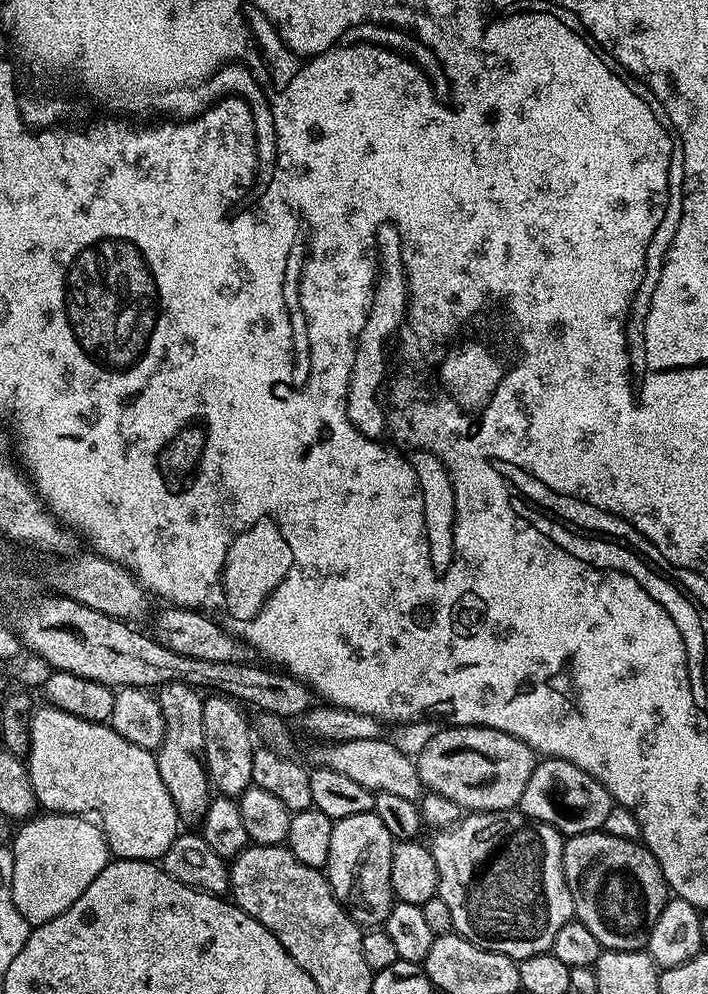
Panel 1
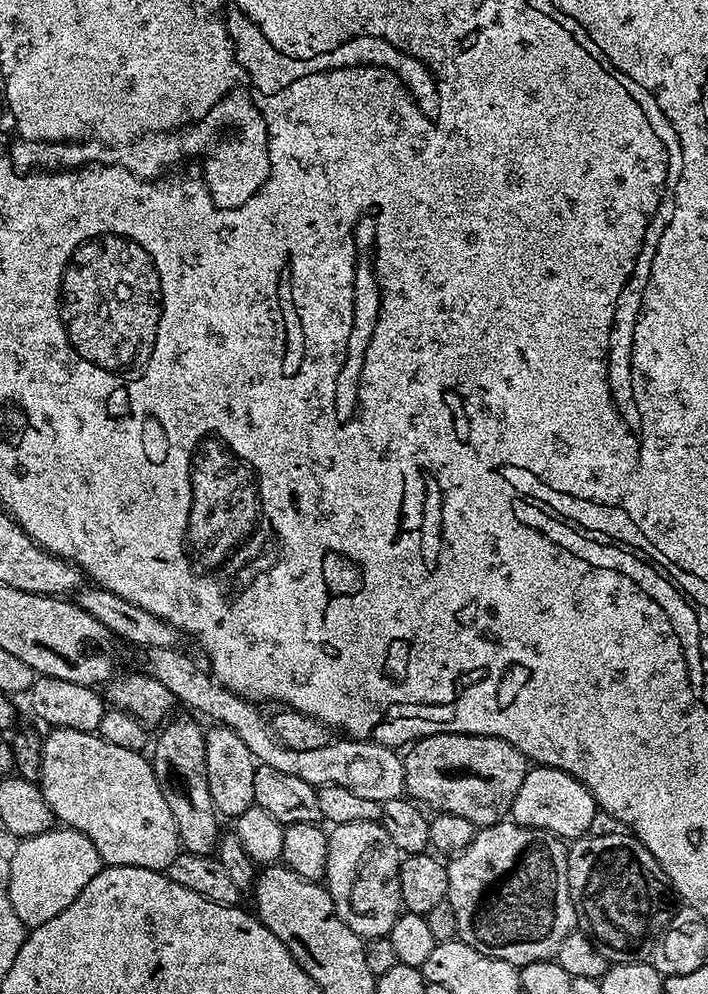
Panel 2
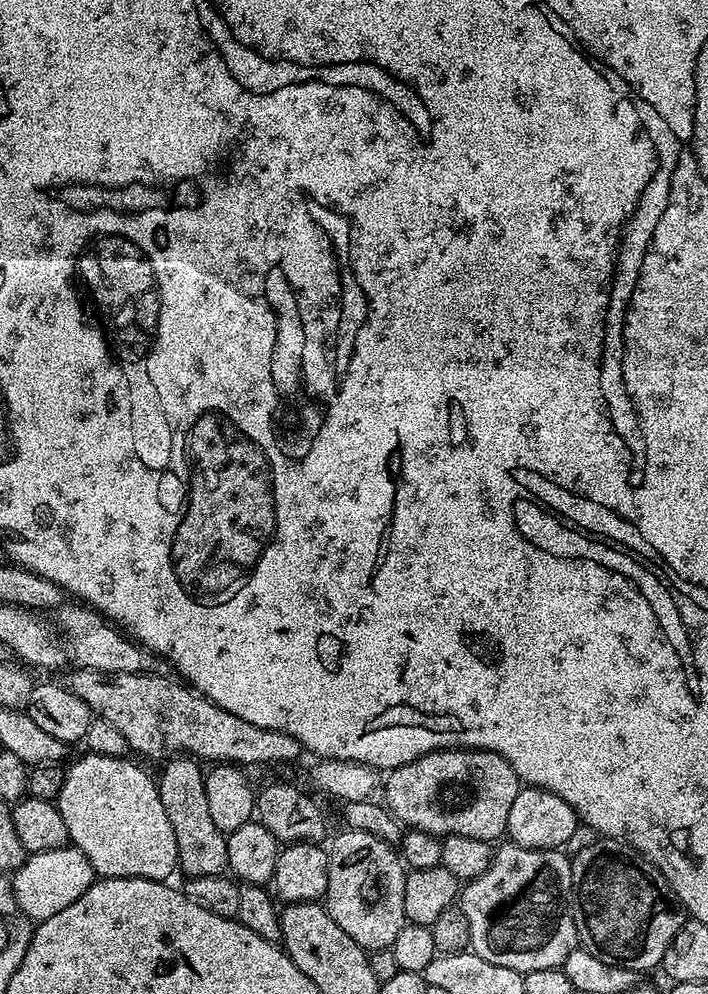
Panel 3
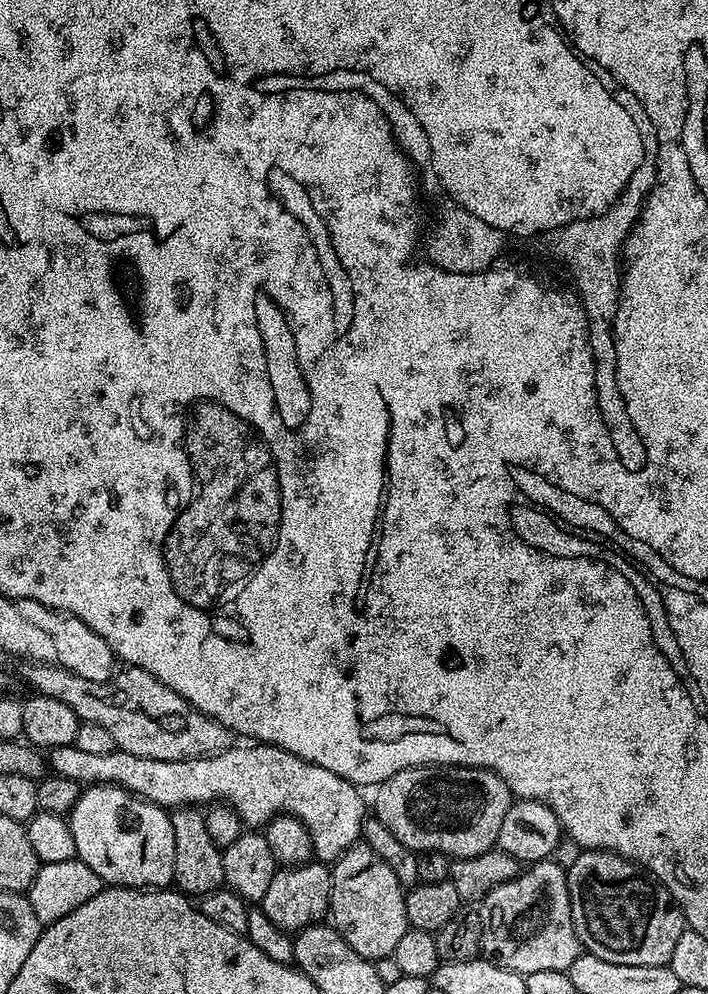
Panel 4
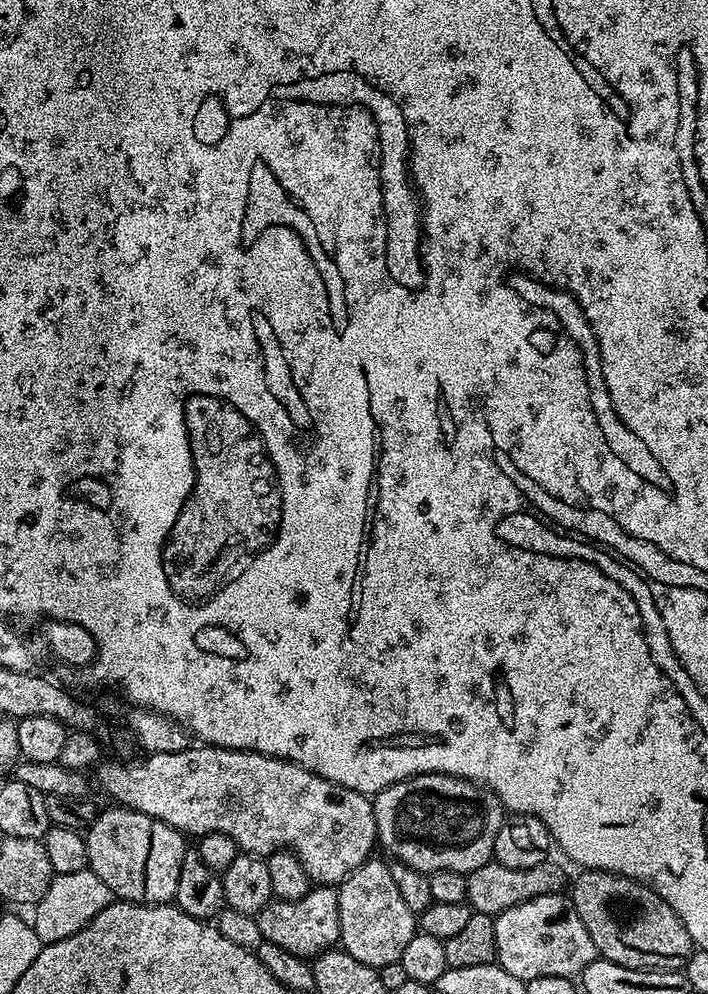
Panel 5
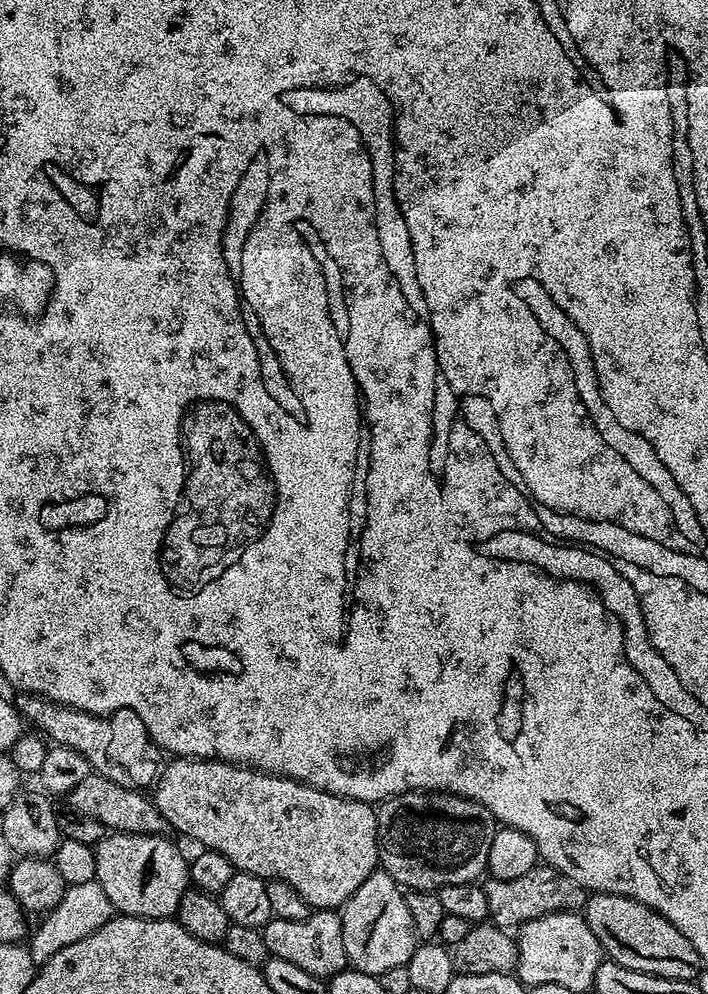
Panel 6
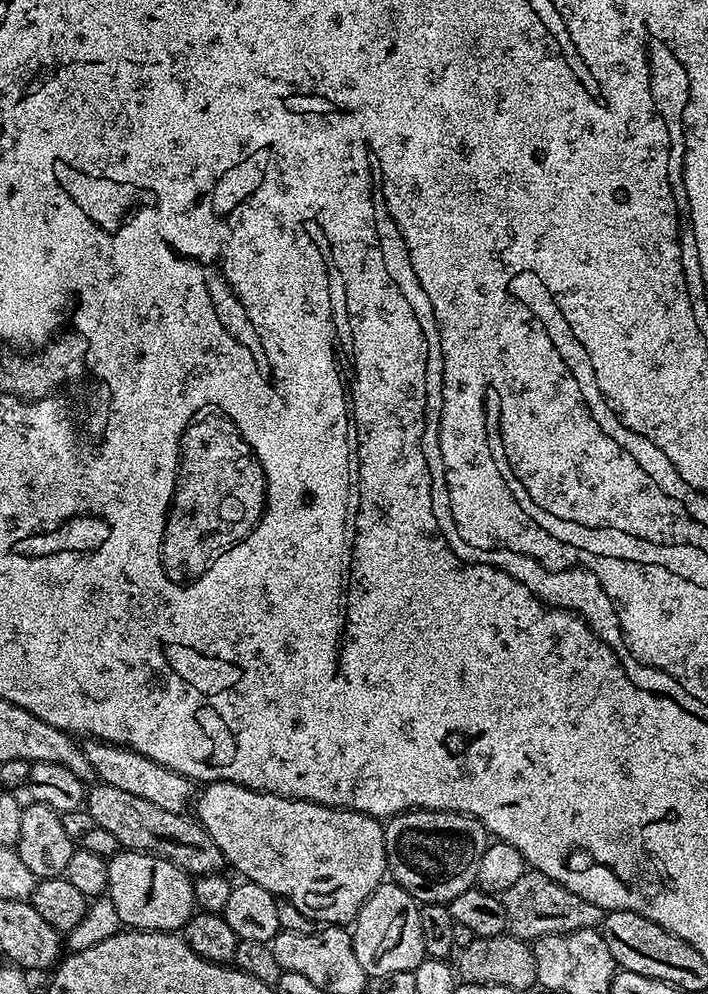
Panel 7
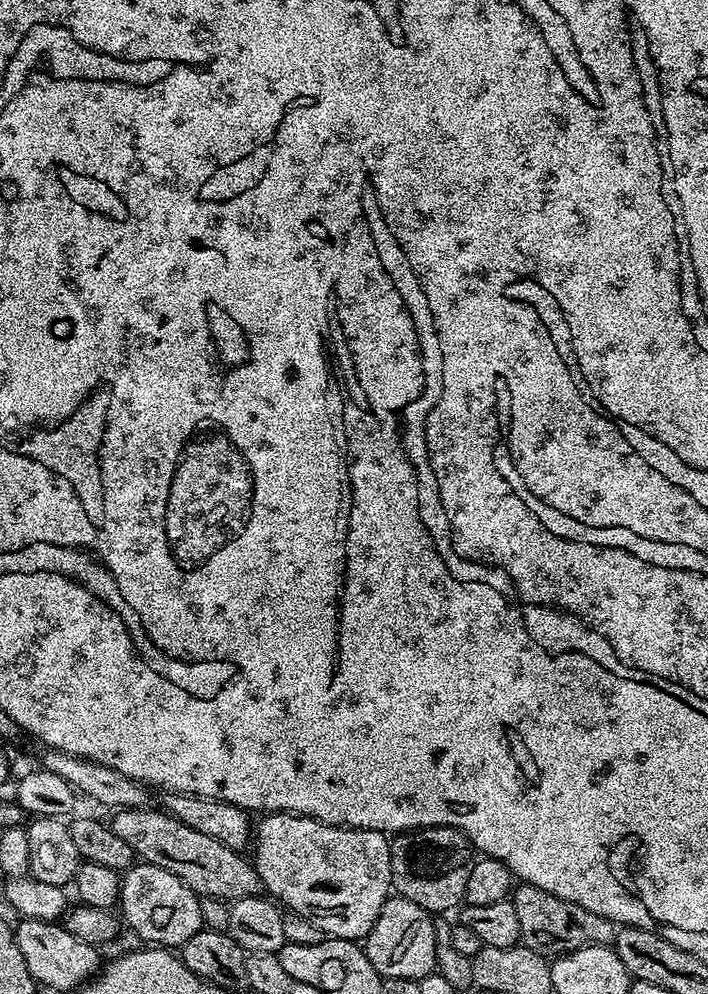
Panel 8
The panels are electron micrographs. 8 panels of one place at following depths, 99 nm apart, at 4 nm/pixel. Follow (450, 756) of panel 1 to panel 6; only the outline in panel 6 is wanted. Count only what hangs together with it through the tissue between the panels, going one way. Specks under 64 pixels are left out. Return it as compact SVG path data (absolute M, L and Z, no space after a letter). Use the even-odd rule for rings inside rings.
M403 792L388 797L379 805L376 825L380 843L379 867L389 872L405 890L439 893L442 886L458 882L471 884L479 881L480 875L485 875L490 858L490 842L494 842L498 822L490 810L486 810L486 806L464 796L455 796L453 792Z

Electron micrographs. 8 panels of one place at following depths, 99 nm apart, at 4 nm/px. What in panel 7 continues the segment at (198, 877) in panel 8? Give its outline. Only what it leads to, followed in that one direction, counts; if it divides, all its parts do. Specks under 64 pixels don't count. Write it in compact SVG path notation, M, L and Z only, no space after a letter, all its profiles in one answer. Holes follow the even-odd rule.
M98 782L93 786L86 794L86 811L99 826L116 838L119 847L164 857L192 876L219 871L223 867L221 851L195 819L183 813L171 814L168 810L159 809L146 798L135 797L109 784Z

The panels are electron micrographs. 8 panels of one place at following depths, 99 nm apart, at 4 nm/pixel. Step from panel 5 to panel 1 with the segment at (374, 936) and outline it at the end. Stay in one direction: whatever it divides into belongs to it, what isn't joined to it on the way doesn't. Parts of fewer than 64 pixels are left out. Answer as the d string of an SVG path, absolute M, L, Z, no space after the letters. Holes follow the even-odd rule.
M376 812L350 814L350 818L335 821L330 834L330 858L326 865L328 885L336 900L351 914L352 919L361 926L380 926L390 914L394 897L390 886L390 858L392 857L393 838L390 830L378 818Z

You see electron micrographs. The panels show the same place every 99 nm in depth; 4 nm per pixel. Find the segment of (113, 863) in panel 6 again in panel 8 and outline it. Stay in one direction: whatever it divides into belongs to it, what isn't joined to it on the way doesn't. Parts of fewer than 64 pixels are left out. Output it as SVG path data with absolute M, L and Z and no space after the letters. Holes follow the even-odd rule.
M136 862L123 873L120 882L118 908L119 911L124 911L124 916L122 915L123 923L127 927L129 924L144 939L141 941L147 942L152 946L179 946L190 938L194 938L194 934L201 932L204 928L204 923L200 913L200 902L201 897L188 889L178 877L175 877L169 870L159 868L156 865Z

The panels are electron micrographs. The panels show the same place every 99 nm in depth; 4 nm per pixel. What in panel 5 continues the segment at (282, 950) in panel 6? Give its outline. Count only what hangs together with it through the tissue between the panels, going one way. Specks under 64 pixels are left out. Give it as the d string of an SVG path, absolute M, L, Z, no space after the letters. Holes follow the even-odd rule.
M313 886L306 898L297 900L273 899L255 918L265 944L282 946L282 950L295 956L315 958L323 952L333 951L340 944L338 892L332 886Z

